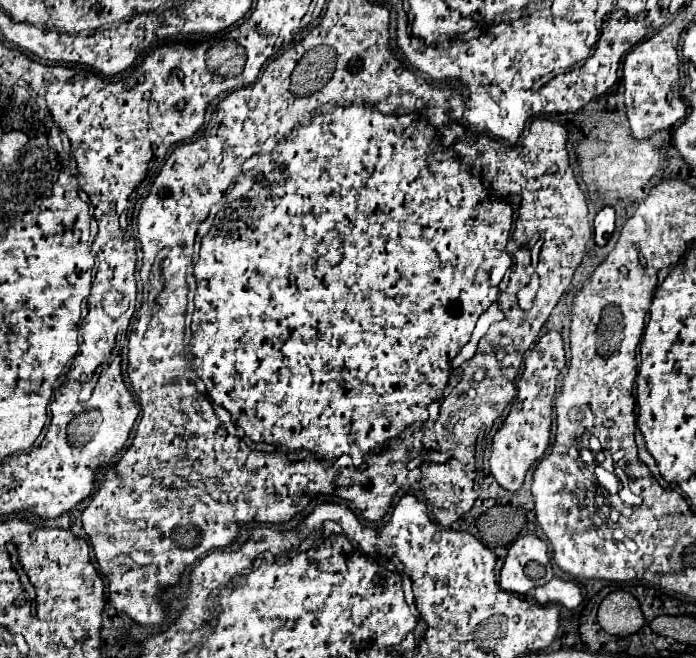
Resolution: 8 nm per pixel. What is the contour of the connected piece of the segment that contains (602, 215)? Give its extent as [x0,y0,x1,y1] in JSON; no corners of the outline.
[595,206,615,246]

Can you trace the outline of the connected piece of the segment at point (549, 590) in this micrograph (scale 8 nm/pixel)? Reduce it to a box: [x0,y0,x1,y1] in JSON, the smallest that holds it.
[533,576,583,608]

